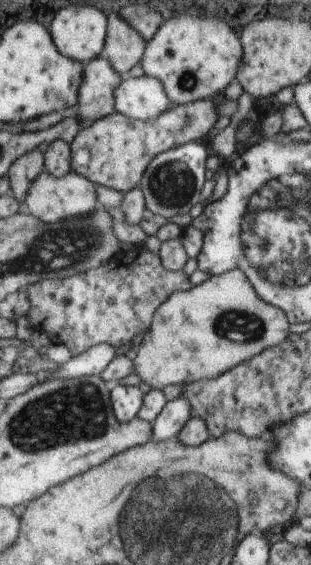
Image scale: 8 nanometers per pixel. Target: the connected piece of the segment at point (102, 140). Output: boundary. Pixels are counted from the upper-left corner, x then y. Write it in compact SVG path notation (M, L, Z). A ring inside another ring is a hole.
M223 95L210 99L196 100L184 105L176 105L153 120L131 120L123 113L115 112L97 119L74 138L74 158L72 164L76 173L94 180L97 185L126 193L139 187L151 162L162 152L173 147L199 140L209 134L216 125L218 106Z

